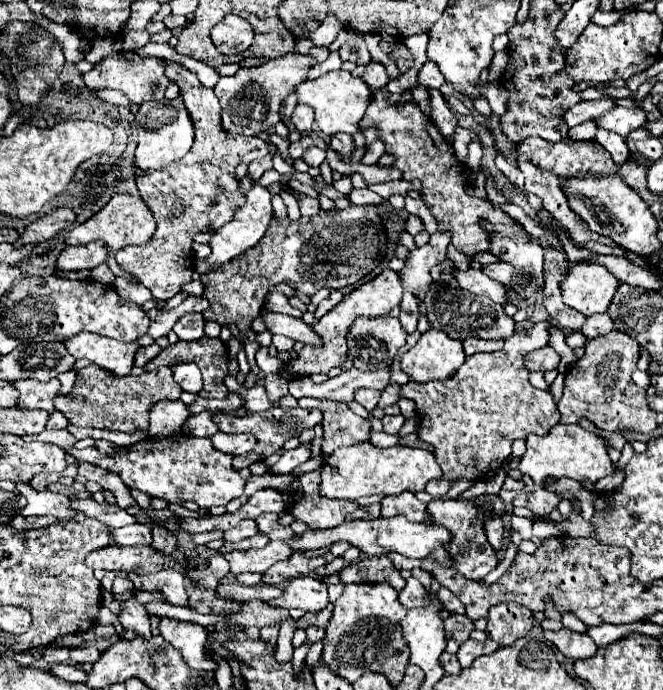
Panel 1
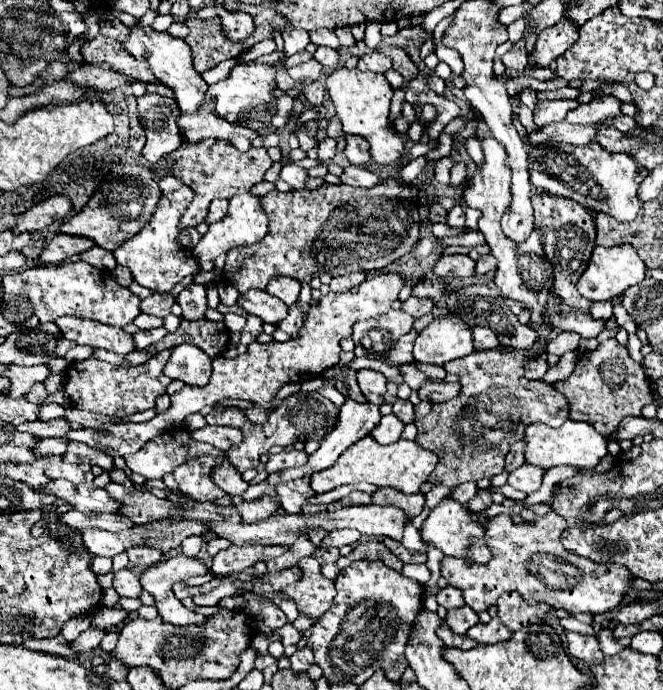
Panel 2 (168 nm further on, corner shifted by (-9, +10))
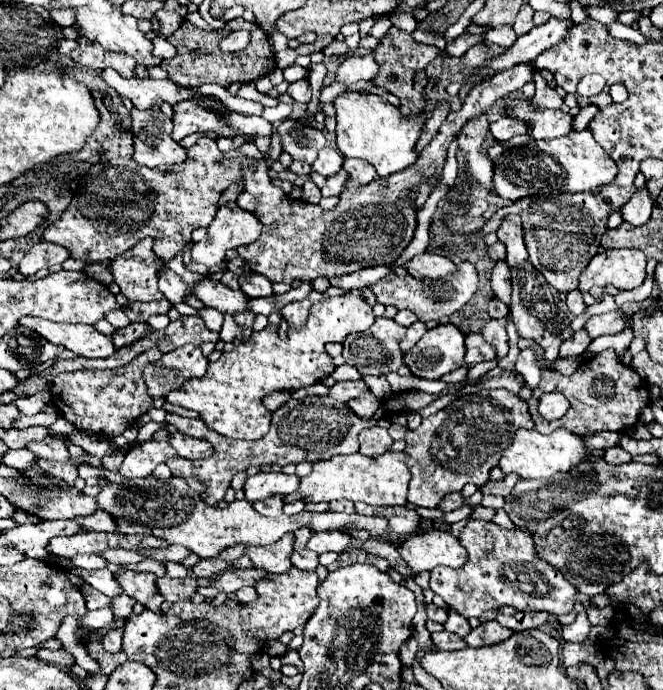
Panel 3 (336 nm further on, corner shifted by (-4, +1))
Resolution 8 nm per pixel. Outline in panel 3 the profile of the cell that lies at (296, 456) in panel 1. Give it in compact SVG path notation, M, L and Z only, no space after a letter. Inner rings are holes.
M260 471L252 477L248 477L244 485L244 493L248 501L258 501L268 495L288 495L294 493L300 487L298 475L286 475L286 473L274 473L274 471Z

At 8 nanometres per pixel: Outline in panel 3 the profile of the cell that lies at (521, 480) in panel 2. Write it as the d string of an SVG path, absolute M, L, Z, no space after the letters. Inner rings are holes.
M506 475L502 481L490 481L490 485L484 485L484 493L486 495L502 495L502 497L508 497L516 485L516 481L520 481L520 477L516 475Z

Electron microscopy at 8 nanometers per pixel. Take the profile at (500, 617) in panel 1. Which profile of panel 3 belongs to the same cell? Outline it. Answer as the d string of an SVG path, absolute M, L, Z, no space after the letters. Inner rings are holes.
M504 605L504 607L500 607L496 611L496 621L502 627L508 627L510 631L524 631L524 629L532 629L534 627L532 613L518 611L518 609L512 609L508 605Z

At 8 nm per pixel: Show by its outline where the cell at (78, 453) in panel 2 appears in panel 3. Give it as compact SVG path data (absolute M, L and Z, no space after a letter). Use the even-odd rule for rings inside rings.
M48 437L46 441L32 441L28 443L28 449L40 457L40 459L50 459L50 461L68 461L70 459L70 453L64 445L62 439L56 439L56 437Z

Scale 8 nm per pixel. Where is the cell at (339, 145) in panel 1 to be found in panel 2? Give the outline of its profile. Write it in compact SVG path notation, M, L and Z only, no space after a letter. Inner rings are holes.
M347 136L347 148L345 148L345 156L349 158L351 164L369 164L371 162L371 154L369 154L369 144L365 144L363 138L357 136Z

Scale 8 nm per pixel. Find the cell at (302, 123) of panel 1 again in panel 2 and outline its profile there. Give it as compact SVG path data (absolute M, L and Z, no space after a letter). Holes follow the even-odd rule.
M317 80L317 82L311 82L305 86L303 90L303 96L307 98L307 102L311 106L321 106L323 100L325 100L325 88L323 88L323 82Z

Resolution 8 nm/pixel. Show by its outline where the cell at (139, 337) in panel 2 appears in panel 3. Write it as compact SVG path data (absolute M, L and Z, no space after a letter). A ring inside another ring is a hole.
M144 323L144 325L130 325L128 329L116 331L116 335L112 335L112 341L116 343L118 349L122 349L122 347L128 347L128 345L148 337L148 329L150 329L148 323Z

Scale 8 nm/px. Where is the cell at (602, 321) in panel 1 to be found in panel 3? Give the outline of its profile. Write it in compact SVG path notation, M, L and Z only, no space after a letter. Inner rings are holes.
M578 289L572 291L570 295L566 295L566 305L568 305L568 311L574 315L582 315L586 311L586 303L582 301L582 295Z

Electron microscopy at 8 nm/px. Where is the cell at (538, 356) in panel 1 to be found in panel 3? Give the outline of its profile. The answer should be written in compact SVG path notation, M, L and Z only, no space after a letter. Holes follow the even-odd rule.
M580 329L560 345L560 357L580 357L586 351L588 343L590 337L584 333L584 329Z

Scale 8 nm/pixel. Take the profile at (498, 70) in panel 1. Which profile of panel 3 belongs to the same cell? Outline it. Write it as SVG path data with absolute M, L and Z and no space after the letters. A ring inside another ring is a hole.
M504 25L496 27L486 34L486 40L507 49L511 47L517 39L517 35L513 33L512 26Z

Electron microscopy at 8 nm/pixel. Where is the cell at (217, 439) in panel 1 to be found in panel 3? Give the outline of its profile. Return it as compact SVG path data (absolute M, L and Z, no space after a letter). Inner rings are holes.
M174 433L170 437L170 443L174 449L178 449L180 457L184 457L184 459L206 459L208 455L214 455L212 453L214 449L210 449L210 443L196 439L196 437L182 435L182 433Z

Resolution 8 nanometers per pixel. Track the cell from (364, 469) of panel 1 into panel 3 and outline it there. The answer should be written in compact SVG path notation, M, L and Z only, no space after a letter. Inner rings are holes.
M388 451L384 455L366 457L362 453L352 455L336 455L326 461L316 461L310 475L302 477L300 489L294 495L288 495L288 501L302 499L304 503L320 503L334 499L350 499L354 503L362 501L366 505L406 505L408 499L408 483L412 479L408 467L408 455Z

